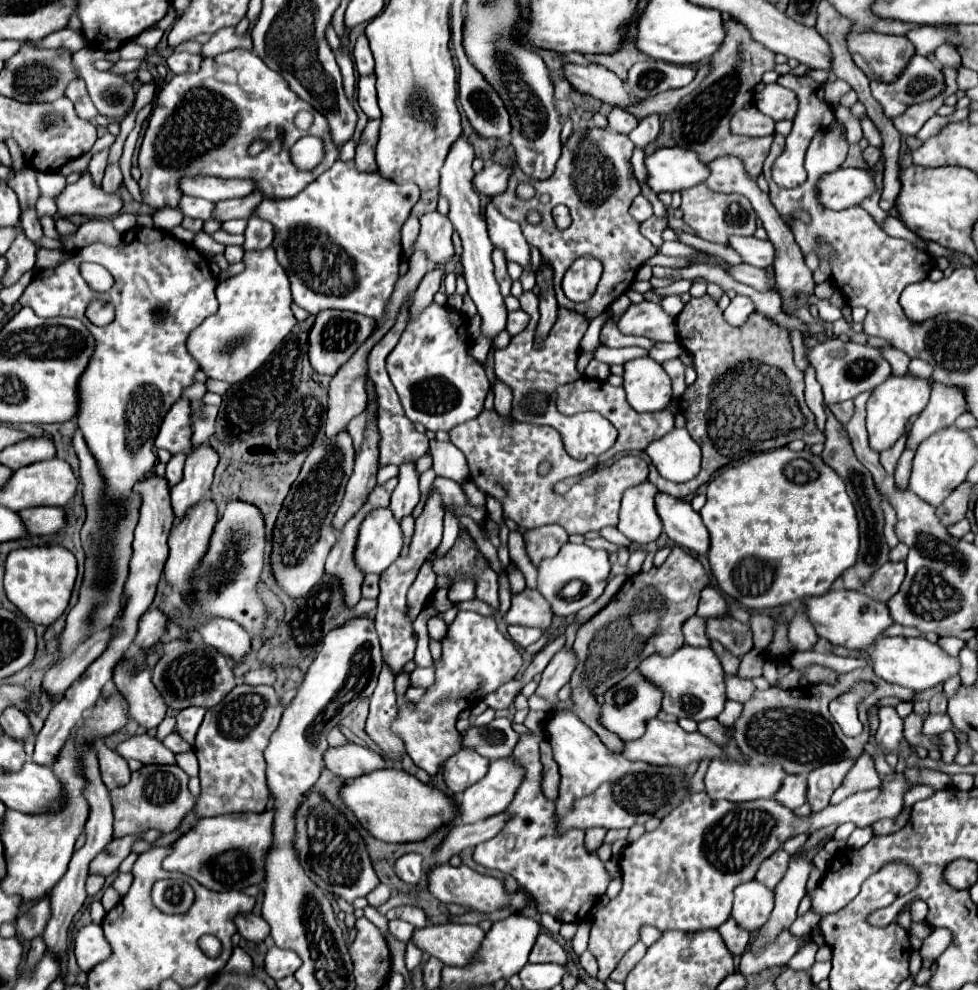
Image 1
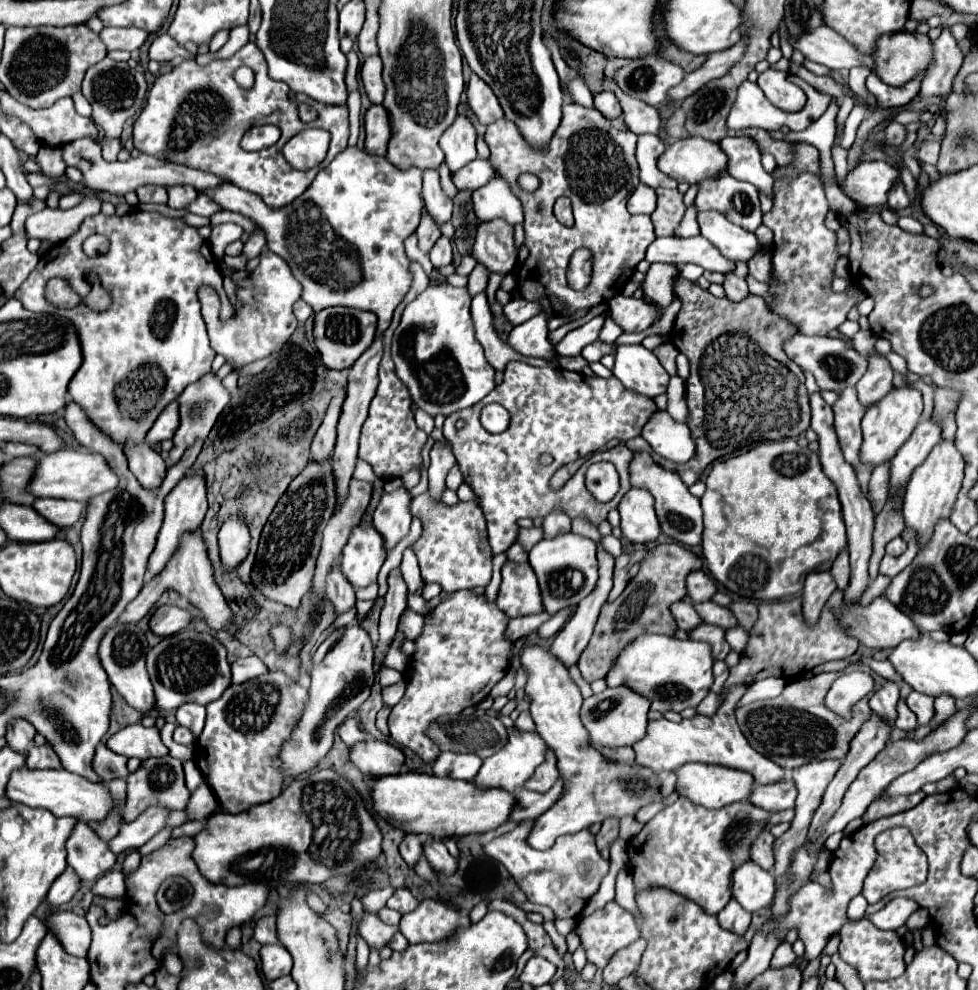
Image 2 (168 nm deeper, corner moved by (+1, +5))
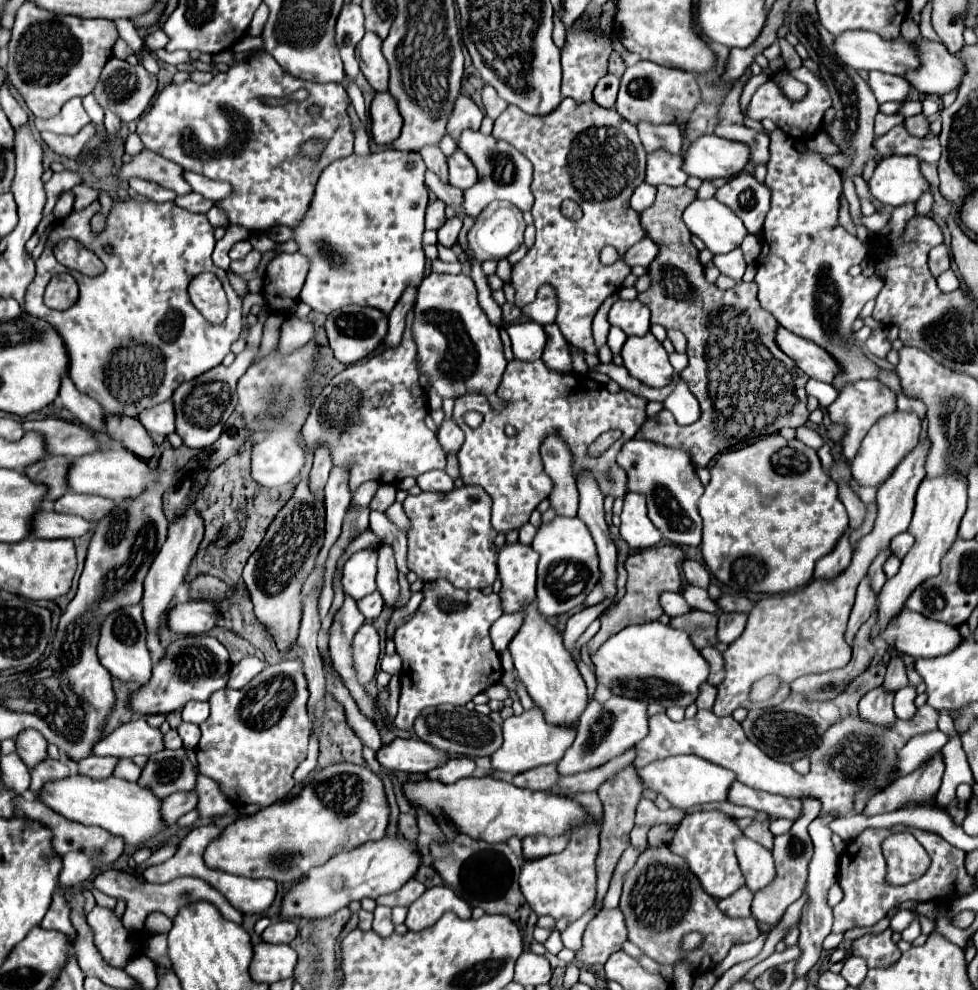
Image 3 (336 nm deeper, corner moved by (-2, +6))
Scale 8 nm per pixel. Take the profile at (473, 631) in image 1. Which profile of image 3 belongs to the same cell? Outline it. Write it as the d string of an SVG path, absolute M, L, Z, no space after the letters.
M438 579L424 585L424 601L420 603L416 615L394 633L396 651L402 657L400 671L400 709L394 719L394 725L402 731L414 731L414 721L418 713L426 707L436 707L440 703L450 705L466 705L478 693L484 693L488 687L496 685L502 677L500 655L492 647L490 641L490 625L502 615L500 597L496 593L484 595L478 589L456 589L446 579Z

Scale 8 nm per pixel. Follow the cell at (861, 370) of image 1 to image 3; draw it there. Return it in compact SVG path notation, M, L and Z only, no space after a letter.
M778 327L776 343L812 379L834 383L834 377L840 373L838 361L834 361L834 357L814 341L798 337L784 327Z

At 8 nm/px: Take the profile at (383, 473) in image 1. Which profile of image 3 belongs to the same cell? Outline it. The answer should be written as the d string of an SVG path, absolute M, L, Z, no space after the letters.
M360 549L350 555L350 559L344 563L342 577L342 587L346 595L358 601L376 591L376 559L376 549Z

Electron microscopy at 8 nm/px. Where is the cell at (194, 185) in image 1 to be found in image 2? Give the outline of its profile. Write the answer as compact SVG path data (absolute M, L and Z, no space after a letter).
M81 138L75 142L69 142L63 146L63 159L68 166L75 166L83 172L83 184L87 190L91 192L111 192L111 194L127 194L137 190L137 186L145 186L145 184L159 184L159 186L175 186L175 184L191 184L195 190L205 190L205 188L215 188L219 184L223 184L225 180L219 180L213 174L189 168L189 166L181 166L181 164L173 164L167 160L159 160L153 158L149 154L141 154L137 158L129 158L127 162L105 162L101 156L101 146L95 144L89 138Z

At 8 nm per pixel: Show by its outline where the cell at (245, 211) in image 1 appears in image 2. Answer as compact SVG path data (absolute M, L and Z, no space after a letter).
M199 194L189 206L187 206L187 210L191 212L191 214L199 214L199 216L211 216L213 212L217 212L217 210L221 210L221 206L217 204L217 202L213 202L211 198L207 198L205 194Z

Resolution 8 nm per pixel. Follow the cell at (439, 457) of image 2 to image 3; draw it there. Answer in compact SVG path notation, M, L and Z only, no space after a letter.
M446 419L446 421L440 425L436 437L438 437L438 443L442 445L442 449L444 449L446 453L458 453L458 449L460 449L462 443L464 443L464 433L460 431L460 427L458 427L452 419Z

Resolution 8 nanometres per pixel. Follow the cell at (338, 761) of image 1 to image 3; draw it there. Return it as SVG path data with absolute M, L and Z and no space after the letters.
M394 739L376 751L376 761L388 773L428 773L446 763L448 753L442 753L418 739Z

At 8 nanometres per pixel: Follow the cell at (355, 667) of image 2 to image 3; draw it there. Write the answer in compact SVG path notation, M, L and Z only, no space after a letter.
M364 623L352 641L352 659L360 685L372 681L376 673L378 653L380 653L380 637L372 627L372 623Z

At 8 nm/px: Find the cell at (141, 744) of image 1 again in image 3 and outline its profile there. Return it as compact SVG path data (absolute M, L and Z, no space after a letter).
M134 719L120 725L108 737L94 745L96 755L112 757L134 757L134 755L154 755L164 749L164 735L160 729L154 729L146 719Z

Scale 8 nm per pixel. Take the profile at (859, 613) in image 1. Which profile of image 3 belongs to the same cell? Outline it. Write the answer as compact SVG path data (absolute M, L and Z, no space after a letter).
M902 609L894 619L890 619L890 623L880 631L880 639L884 639L896 651L912 655L914 659L946 655L946 653L950 653L962 641L962 637L960 637L956 627L944 625L944 623L928 619L928 617L922 617L920 613L914 613L910 609Z

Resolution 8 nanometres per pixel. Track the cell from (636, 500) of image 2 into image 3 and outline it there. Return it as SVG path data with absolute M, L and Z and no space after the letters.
M626 493L620 519L620 535L632 549L646 549L662 539L646 513L646 497L640 493Z

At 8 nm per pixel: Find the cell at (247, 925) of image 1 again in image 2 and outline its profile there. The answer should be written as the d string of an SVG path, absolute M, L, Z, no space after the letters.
M263 916L255 924L255 940L261 944L275 944L277 938L277 918L275 916Z

